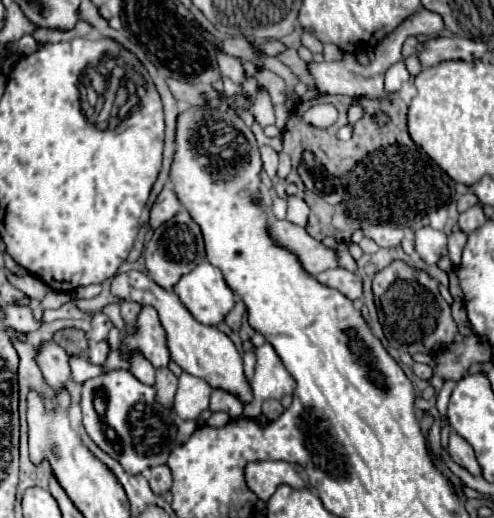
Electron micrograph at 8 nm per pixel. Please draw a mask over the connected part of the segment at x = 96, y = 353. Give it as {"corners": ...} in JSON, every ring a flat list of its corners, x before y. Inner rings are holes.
{"corners":[[100,341,100,343,90,345,90,349,88,349,88,359,90,359,90,363,102,365,102,363,106,361,106,357,108,357,108,343,106,343,106,341]]}

